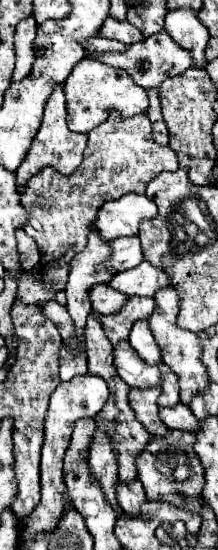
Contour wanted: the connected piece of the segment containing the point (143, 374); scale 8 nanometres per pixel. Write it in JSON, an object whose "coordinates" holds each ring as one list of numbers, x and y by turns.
{"coordinates":[[118,343,114,347,114,367,118,375,130,387,154,387,160,385,160,371,156,365,144,363,136,351,132,351,130,343]]}

